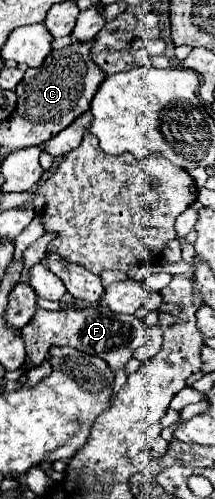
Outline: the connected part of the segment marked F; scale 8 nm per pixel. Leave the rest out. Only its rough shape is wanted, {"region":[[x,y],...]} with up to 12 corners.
{"region":[[105,303],[37,309],[21,329],[41,365],[51,345],[101,357],[119,371],[145,345],[137,315]]}

